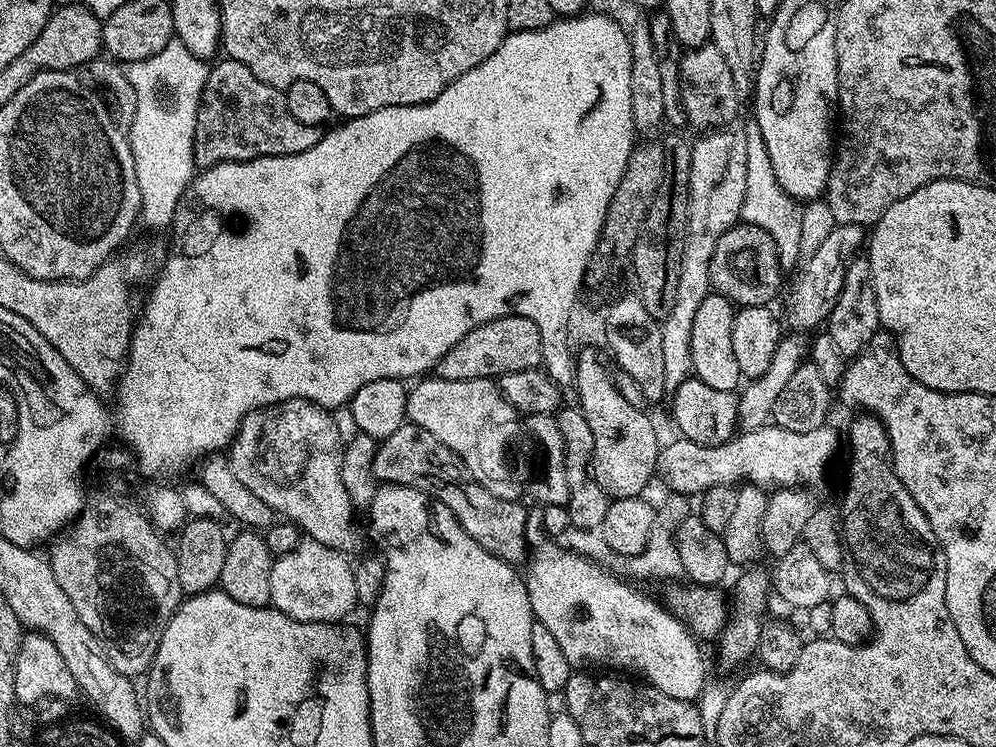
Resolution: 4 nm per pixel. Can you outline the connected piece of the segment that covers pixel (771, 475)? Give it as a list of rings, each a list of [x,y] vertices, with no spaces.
[[[771,422],[758,430],[741,431],[727,443],[709,448],[683,438],[675,439],[661,447],[656,470],[659,479],[664,479],[665,489],[680,492],[689,498],[719,484],[740,486],[747,482],[765,490],[816,484],[823,478],[836,447],[842,444],[841,437],[840,440],[836,437],[831,426],[795,432]]]

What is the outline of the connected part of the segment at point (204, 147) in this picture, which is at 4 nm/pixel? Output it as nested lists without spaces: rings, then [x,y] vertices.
[[[227,58],[216,62],[209,67],[205,88],[196,107],[192,158],[197,169],[231,160],[302,154],[302,150],[318,146],[321,129],[305,126],[290,115],[281,89],[254,78],[242,62]]]

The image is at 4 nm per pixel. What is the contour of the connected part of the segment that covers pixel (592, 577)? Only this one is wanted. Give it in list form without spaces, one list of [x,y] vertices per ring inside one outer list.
[[[543,534],[531,537],[530,555],[526,560],[526,583],[535,623],[546,626],[546,630],[554,634],[558,646],[562,646],[562,654],[566,654],[566,662],[570,662],[576,670],[587,669],[587,664],[593,664],[596,670],[623,670],[635,674],[643,683],[662,690],[662,694],[670,694],[670,698],[695,701],[706,687],[704,656],[696,645],[697,637],[688,625],[680,617],[673,616],[663,603],[655,604],[626,581],[611,576],[594,561],[560,544],[563,543]]]

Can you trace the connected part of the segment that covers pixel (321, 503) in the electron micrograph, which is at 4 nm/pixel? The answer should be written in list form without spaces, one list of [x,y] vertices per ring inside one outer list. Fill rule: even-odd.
[[[279,400],[277,404],[271,404],[265,408],[256,408],[249,414],[240,424],[240,429],[236,431],[230,447],[227,449],[226,455],[230,466],[234,470],[234,475],[238,477],[238,482],[243,482],[258,498],[262,498],[262,502],[266,502],[266,506],[272,508],[273,513],[280,512],[285,521],[291,522],[300,529],[305,537],[322,542],[322,546],[330,546],[336,548],[339,552],[345,554],[353,554],[363,546],[364,540],[360,537],[360,532],[356,529],[356,520],[354,509],[350,500],[350,494],[346,494],[346,486],[342,486],[342,454],[344,449],[340,438],[340,428],[334,426],[332,421],[332,412],[327,408],[320,408],[317,404],[312,404],[309,400]]]

